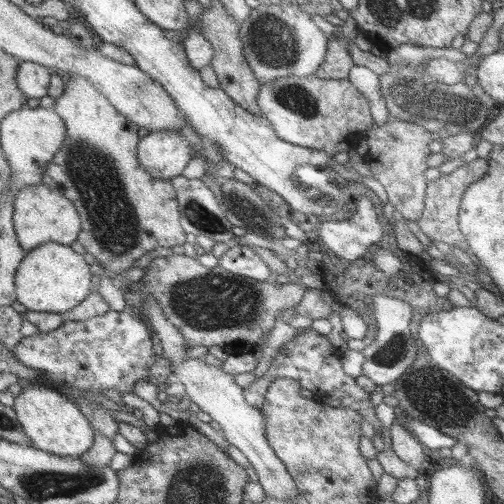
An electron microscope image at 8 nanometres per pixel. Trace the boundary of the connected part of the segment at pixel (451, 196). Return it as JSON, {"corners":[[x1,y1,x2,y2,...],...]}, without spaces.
{"corners":[[478,157,477,160,463,165,452,173,442,174,438,180,428,181,424,211,416,224,431,242,432,240,446,242,452,247,466,251,467,244,458,224,461,200,466,189,477,180,480,180,486,174,486,171,488,171,488,159]]}

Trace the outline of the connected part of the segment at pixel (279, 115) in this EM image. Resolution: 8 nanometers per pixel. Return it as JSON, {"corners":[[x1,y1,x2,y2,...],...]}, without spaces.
{"corners":[[314,75,276,78,270,84,260,85,257,106,260,115,270,122,280,140,298,147,317,149,330,156,356,150,372,124,368,100,348,78,322,80]]}

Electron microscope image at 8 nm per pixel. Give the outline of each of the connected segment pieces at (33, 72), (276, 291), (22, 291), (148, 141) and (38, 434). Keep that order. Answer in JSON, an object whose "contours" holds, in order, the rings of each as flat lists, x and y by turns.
{"contours":[[[19,61,16,72,16,86,24,96,42,99,48,93,52,72,28,61]],[[174,253,169,257,158,257,145,269,147,272,141,280,133,282,127,290,124,290,127,311,142,319,151,330,151,325,141,310,145,298,154,297,160,303,164,316,184,335,187,348,220,346,232,355,251,352,263,340,265,334,270,334,276,324,276,318,281,316,283,311,294,309,306,292,306,286,302,283,275,285,273,279,257,281,228,272,218,265,207,268,198,261,198,258,184,254]],[[48,242,26,251,16,269,15,293,18,302,27,310,64,315,92,292,92,276,83,255,70,246]],[[150,132,138,144,136,158,153,177,170,180,192,160,192,148,180,132]],[[34,383,23,391,13,400,13,409,17,414,17,419,22,430,30,439,30,446,49,452,54,456,69,456,70,458,81,457,93,445,95,430,88,422,88,419,82,414,80,407,74,402,74,399,62,393,52,386]]]}

